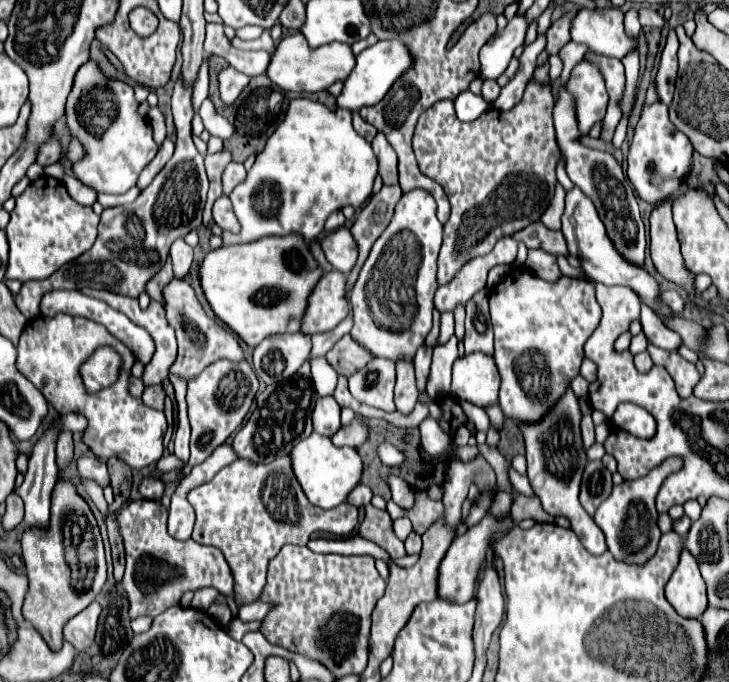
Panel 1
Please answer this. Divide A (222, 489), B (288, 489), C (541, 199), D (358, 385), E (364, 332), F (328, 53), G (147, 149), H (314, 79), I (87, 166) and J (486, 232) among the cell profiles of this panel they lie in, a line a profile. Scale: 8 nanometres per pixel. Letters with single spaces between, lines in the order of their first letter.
A B
C J
D
E
F H
G I

